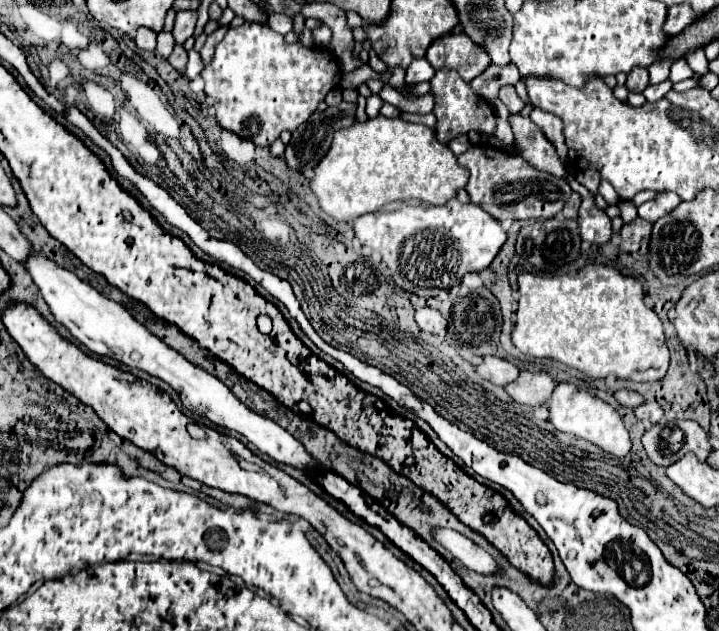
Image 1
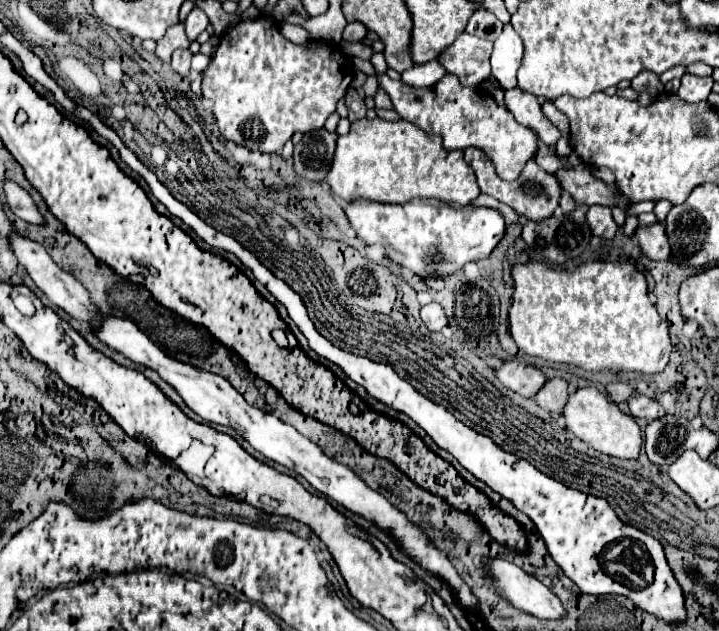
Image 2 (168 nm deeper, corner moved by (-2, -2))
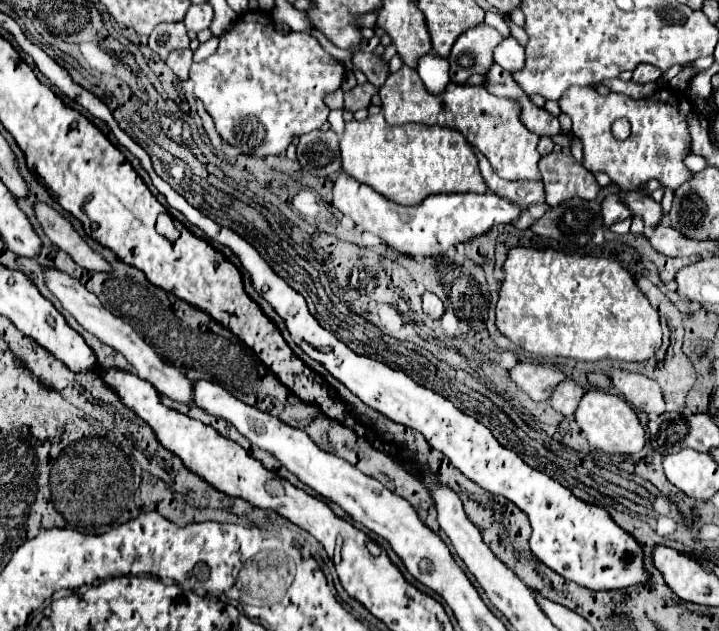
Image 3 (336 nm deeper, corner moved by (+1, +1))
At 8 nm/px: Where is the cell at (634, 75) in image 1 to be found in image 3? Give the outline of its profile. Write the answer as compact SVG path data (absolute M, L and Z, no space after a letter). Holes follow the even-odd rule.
M642 63L642 65L638 65L638 67L634 69L632 81L634 81L634 83L652 83L652 81L656 81L660 75L662 75L660 69L654 69L654 65Z

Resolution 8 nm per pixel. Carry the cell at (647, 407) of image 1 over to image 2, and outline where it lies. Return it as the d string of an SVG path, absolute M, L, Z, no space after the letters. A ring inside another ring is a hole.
M635 392L635 396L631 396L631 400L627 400L627 404L629 404L629 410L635 418L655 420L655 418L661 418L665 414L665 410L661 408L661 404L657 400L647 398L643 394L637 394L637 392Z

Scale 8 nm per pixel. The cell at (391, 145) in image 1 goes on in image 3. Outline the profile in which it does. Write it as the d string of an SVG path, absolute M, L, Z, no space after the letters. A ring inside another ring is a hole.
M368 115L364 121L352 119L342 133L340 155L346 175L370 185L400 205L418 205L432 193L486 191L476 155L468 149L466 139L458 131L446 127L426 127L420 123L390 127L384 123L384 115Z

